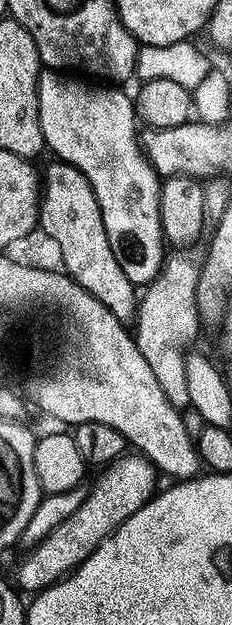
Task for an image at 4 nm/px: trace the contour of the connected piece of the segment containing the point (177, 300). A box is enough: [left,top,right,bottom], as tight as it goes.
[134,245,205,409]

